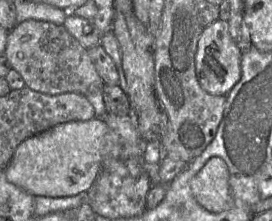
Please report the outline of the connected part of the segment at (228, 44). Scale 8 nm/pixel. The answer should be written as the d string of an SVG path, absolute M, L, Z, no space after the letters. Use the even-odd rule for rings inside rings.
M218 19L204 28L195 56L196 75L203 90L226 96L241 78L241 60L242 51L231 37L228 23Z

